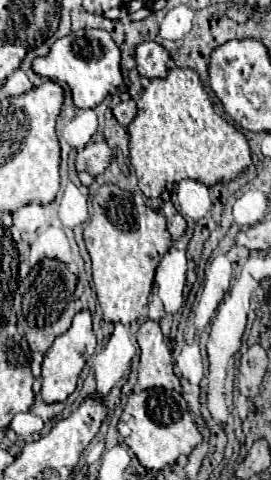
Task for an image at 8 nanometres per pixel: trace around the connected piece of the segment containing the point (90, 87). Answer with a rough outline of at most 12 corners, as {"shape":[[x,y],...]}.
{"shape":[[106,30],[58,38],[32,68],[96,108],[122,84]]}

